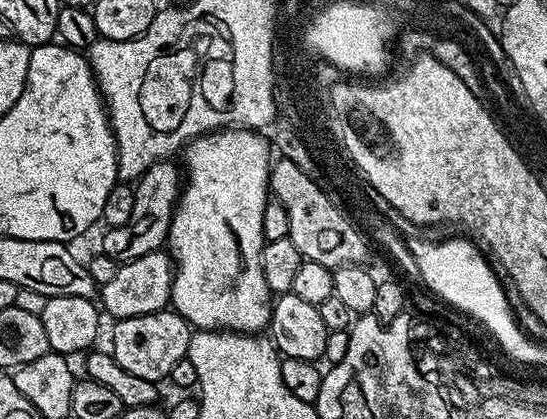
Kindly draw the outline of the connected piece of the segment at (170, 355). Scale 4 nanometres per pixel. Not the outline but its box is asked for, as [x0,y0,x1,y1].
[112,310,192,382]

